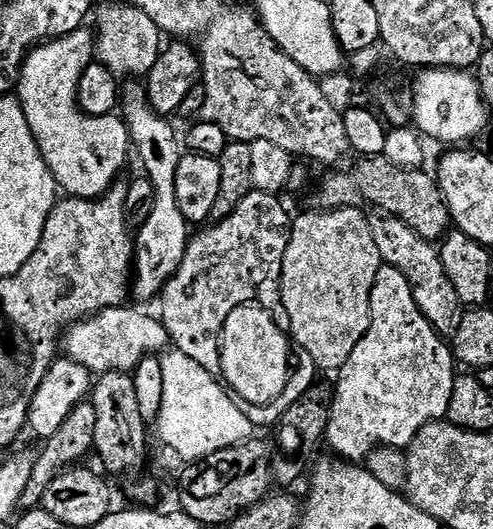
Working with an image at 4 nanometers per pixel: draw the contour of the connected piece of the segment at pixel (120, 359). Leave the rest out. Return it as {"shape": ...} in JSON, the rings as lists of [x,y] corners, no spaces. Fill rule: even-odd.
{"shape":[[[126,305],[111,306],[92,318],[75,323],[65,334],[66,357],[90,370],[92,375],[98,376],[111,370],[134,371],[143,358],[166,351],[169,339],[162,321],[158,317],[150,318],[139,310],[127,309]]]}

